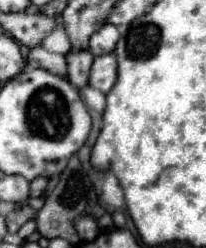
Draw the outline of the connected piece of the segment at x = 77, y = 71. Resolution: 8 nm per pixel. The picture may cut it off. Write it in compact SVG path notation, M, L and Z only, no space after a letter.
M69 50L65 54L67 60L67 68L69 68L69 76L67 80L75 86L75 88L83 88L89 84L89 68L93 62L93 54L89 50Z

